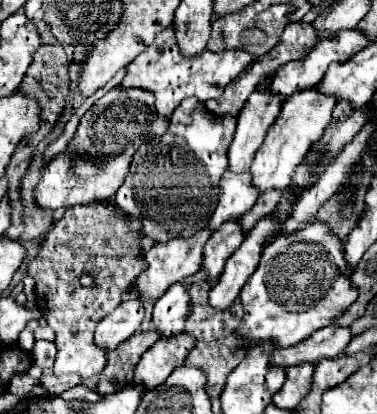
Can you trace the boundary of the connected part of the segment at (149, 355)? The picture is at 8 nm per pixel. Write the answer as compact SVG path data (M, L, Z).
M180 333L168 339L158 339L140 359L140 363L136 365L136 375L134 381L142 383L146 389L154 389L160 383L164 383L164 379L168 379L168 375L184 363L184 359L188 357L188 353L194 347L194 335L188 333Z

